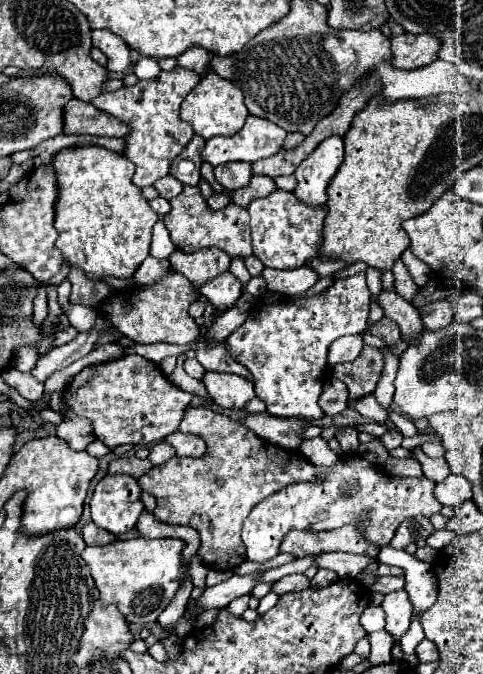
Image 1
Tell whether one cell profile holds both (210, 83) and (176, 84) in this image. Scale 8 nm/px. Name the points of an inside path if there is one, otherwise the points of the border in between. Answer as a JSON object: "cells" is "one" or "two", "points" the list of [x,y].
{"cells":"two","points":[[194,134],[190,123],[181,119],[180,108],[185,97],[191,93],[193,87],[197,86],[197,83],[200,83],[201,76]]}

